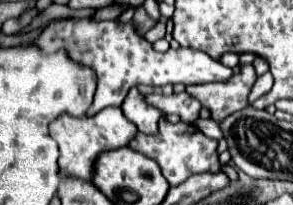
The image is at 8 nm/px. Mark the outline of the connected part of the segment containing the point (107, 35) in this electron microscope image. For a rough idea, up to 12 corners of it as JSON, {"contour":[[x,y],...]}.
{"contour":[[67,17],[33,43],[95,71],[87,115],[135,85],[227,81],[195,49],[159,53],[131,23]]}

